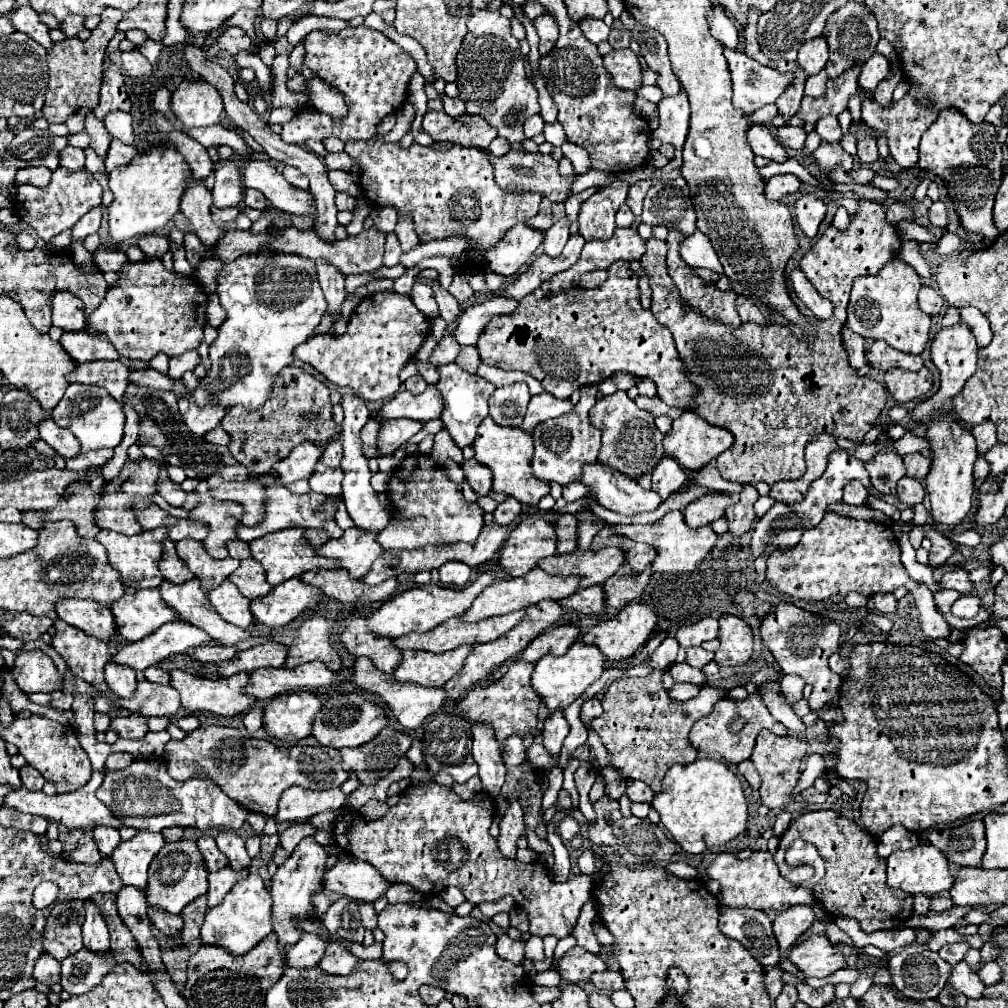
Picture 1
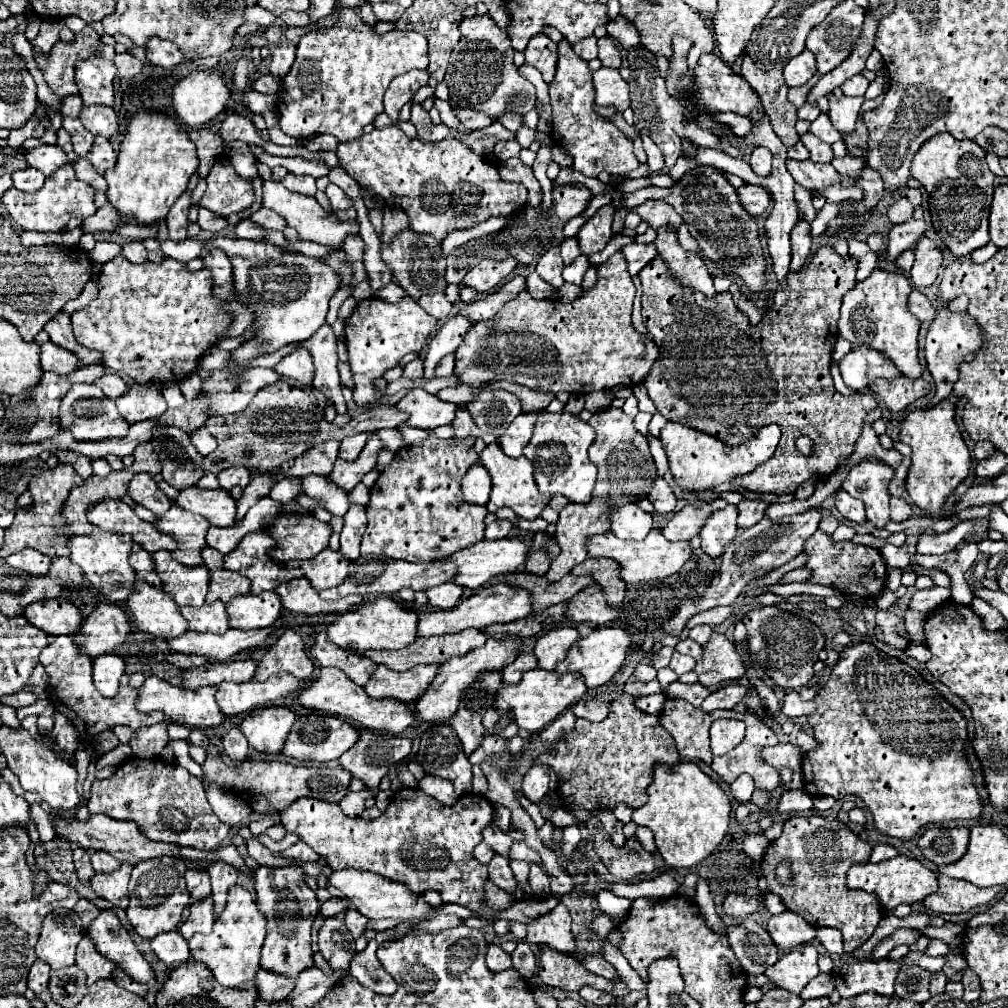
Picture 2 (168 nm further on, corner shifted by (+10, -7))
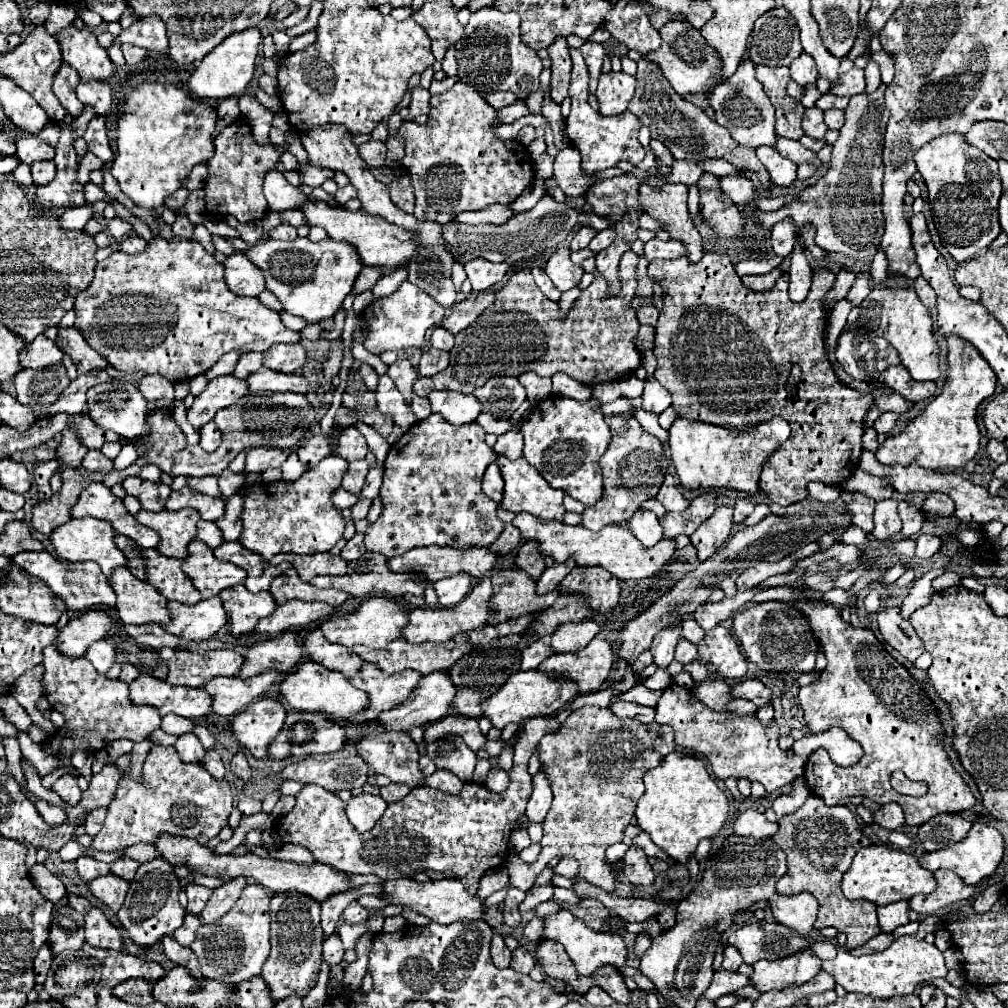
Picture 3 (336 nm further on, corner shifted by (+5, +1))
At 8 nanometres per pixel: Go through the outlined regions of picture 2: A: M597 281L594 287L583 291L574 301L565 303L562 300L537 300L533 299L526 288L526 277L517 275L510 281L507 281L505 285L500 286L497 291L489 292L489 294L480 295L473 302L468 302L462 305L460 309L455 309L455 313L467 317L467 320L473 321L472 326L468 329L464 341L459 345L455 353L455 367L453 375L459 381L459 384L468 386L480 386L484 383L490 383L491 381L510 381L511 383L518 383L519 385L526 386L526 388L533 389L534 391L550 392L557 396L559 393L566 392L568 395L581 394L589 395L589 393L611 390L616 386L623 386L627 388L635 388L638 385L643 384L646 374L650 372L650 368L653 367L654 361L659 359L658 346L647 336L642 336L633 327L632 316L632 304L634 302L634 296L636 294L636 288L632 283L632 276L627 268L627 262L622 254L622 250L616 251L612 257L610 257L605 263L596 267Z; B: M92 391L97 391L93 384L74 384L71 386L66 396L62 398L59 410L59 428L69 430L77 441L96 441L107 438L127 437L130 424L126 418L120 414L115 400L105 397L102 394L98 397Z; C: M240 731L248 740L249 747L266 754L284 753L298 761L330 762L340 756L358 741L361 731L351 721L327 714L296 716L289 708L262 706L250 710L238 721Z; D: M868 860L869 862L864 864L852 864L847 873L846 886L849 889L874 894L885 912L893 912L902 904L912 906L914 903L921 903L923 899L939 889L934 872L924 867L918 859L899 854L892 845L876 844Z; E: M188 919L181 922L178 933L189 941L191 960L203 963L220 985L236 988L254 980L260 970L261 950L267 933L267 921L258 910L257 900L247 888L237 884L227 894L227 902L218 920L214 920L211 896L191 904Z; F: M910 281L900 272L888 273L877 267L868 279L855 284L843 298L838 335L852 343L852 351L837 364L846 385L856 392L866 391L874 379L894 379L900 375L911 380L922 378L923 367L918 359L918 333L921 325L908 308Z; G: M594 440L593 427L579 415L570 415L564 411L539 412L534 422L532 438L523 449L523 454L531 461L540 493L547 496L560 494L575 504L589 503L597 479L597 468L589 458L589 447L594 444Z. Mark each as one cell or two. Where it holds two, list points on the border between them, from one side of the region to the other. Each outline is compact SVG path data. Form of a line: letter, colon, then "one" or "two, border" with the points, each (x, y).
A: two, border (524, 288), (491, 318), (473, 323)
B: one
C: two, border (297, 716), (286, 734), (280, 749), (281, 751)
D: two, border (898, 855), (878, 862), (869, 862)
E: two, border (215, 920), (209, 932), (206, 934), (197, 933), (188, 940)
F: two, border (853, 347), (863, 344), (883, 352), (901, 374)
G: one

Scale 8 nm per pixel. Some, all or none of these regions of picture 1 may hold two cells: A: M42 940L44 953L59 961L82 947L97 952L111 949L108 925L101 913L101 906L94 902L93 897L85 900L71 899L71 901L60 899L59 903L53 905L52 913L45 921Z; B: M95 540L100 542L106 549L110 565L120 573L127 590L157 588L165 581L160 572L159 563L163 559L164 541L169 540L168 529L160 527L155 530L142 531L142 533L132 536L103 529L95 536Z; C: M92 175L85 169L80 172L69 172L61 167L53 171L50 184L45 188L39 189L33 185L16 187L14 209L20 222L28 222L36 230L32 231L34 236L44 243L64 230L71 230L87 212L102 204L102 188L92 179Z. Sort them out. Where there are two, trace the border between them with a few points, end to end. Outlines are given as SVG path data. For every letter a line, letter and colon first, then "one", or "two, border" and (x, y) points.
A: two, border (83, 900), (84, 916), (81, 923), (83, 946)
B: one
C: one

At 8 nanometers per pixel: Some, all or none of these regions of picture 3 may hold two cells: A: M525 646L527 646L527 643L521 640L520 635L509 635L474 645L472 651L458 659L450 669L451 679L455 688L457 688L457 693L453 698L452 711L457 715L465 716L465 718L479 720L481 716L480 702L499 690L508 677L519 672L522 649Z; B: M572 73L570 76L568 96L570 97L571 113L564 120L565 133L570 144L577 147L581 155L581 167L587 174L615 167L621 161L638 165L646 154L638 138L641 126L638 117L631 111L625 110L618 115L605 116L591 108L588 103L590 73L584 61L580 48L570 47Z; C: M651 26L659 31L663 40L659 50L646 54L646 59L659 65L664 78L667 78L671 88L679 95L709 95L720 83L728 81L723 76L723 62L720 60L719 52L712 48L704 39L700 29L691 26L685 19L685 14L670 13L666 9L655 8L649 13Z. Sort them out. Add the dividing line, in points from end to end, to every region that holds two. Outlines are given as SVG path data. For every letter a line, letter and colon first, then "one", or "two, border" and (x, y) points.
A: one
B: one
C: two, border (685, 20), (668, 20), (658, 30)

